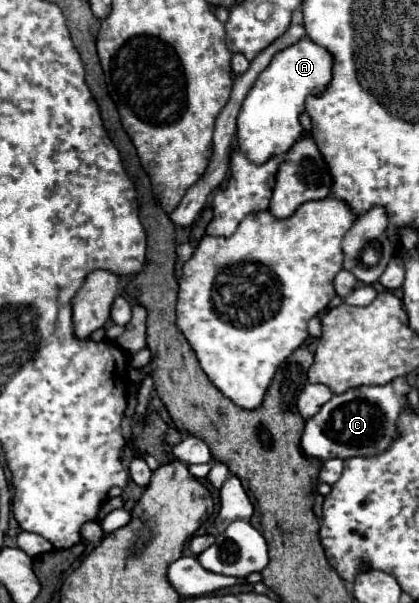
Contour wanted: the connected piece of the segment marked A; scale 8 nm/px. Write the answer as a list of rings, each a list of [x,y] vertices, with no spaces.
[[[304,37],[278,51],[270,65],[258,75],[238,113],[238,147],[252,163],[264,163],[272,155],[286,153],[302,135],[298,115],[304,111],[306,95],[322,95],[332,79],[334,57],[330,51]]]

